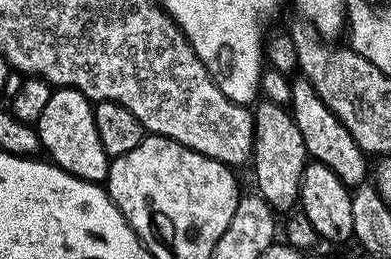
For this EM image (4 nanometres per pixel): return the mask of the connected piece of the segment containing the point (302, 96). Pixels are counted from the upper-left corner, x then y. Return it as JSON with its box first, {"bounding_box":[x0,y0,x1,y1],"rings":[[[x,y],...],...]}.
{"bounding_box":[289,79,367,187],"rings":[[[298,79],[298,82],[295,80],[291,84],[289,108],[294,114],[296,127],[300,127],[300,135],[304,135],[304,147],[307,154],[317,164],[327,165],[348,187],[367,184],[367,154],[364,152],[363,146],[358,145],[356,139],[352,139],[348,127],[344,127],[344,123],[340,123],[338,116],[322,102],[310,81]]]}

